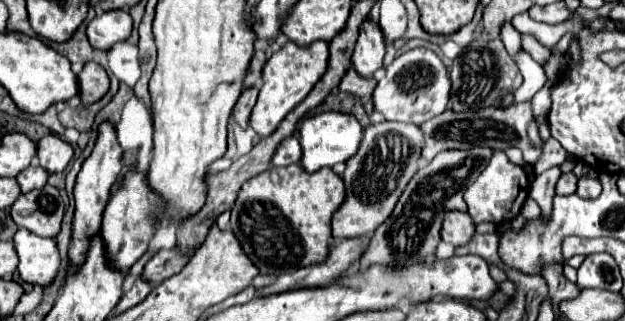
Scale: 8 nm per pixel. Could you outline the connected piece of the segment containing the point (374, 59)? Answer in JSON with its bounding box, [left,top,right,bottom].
[352,20,384,78]

